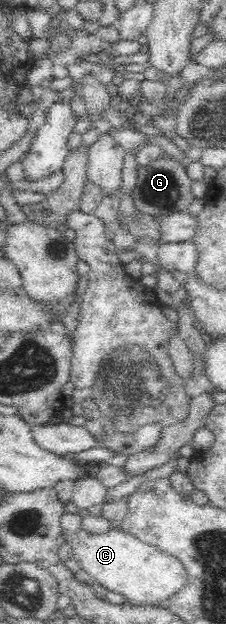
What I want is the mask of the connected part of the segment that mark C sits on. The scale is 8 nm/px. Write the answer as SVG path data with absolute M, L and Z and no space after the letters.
M110 528L103 534L92 535L81 529L76 535L68 535L67 540L70 540L73 557L94 578L94 582L111 592L121 594L130 605L161 606L187 586L187 569L180 559L121 528Z

